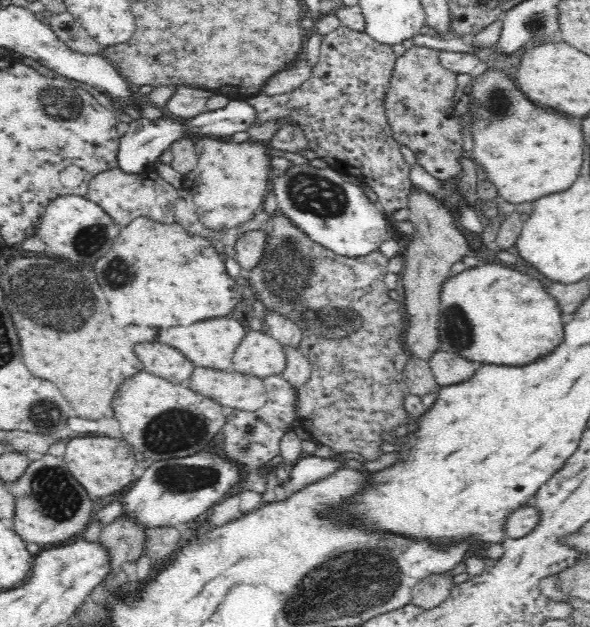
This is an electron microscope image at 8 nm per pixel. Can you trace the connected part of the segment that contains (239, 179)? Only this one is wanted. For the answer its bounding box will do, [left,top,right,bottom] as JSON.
[182,137,273,231]

